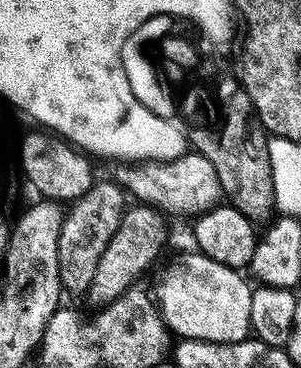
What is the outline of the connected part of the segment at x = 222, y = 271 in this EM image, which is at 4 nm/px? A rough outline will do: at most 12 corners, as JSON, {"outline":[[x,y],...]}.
{"outline":[[197,252],[167,268],[156,293],[179,339],[251,337],[254,290]]}

